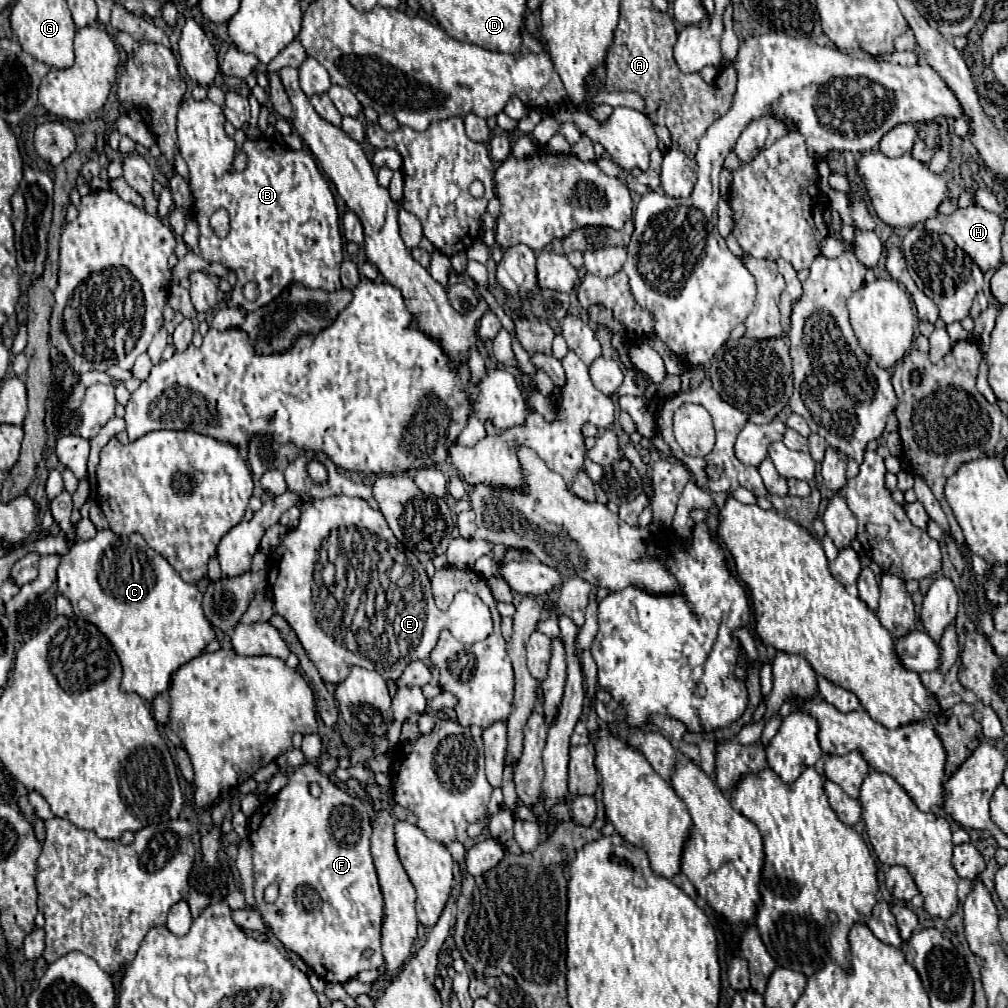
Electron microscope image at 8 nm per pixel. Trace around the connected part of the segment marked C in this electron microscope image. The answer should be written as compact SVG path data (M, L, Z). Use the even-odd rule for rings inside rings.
M111 529L97 531L89 541L77 541L61 559L57 569L59 593L71 601L77 617L93 623L113 645L115 653L123 665L123 691L133 691L145 701L153 701L157 693L167 693L171 683L171 673L201 655L209 641L215 639L213 627L201 609L201 591L193 583L185 583L179 573L169 565L165 557L153 551L139 537L139 561L133 563L133 549L129 539L111 533Z

